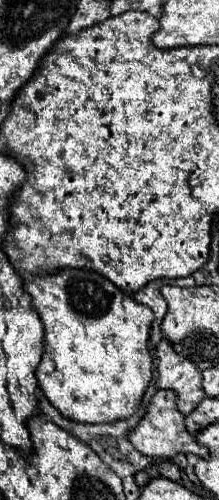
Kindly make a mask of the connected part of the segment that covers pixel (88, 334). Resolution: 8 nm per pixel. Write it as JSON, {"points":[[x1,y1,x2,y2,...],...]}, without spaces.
{"points":[[65,267,65,269,53,271,53,273,31,275,31,279,25,281,25,291,31,293,33,307,37,309,37,313,39,313,43,325,45,325,45,351,43,351,43,357,41,357,41,363,39,363,35,375,37,375,39,387,43,389,43,393,51,401,51,405,55,409,59,409,61,415,65,415,67,419,81,421,81,423,111,423,113,419,125,419,125,417,133,415,135,409,141,403,141,397,143,397,143,393,145,393,145,389,147,389,147,385,151,381,151,371,153,371,153,357,151,357,149,347,147,347,149,329,151,329,151,321,153,321,153,311,149,307,137,303,127,293,119,291,107,277,103,277,99,273,93,273,93,271,87,271,87,269,71,269,71,267]]}

